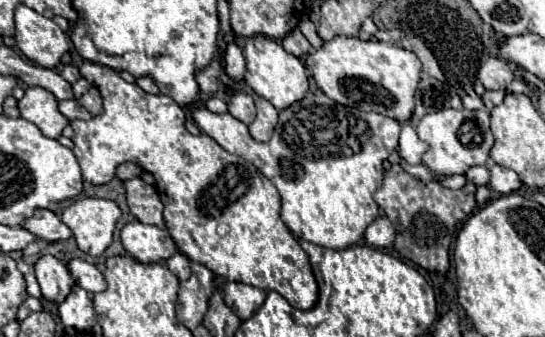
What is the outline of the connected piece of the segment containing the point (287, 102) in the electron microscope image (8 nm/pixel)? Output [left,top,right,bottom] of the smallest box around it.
[244,35,310,111]

